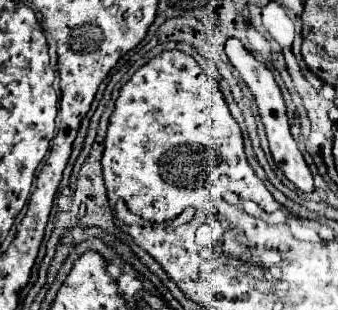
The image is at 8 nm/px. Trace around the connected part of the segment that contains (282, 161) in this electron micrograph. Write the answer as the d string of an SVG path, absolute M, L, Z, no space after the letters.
M230 38L226 42L226 56L228 60L232 62L232 66L240 72L242 80L246 82L246 86L250 88L256 104L258 104L258 114L262 118L262 124L266 128L266 136L268 136L268 146L270 146L270 152L272 152L272 158L276 162L276 166L284 172L284 176L302 192L312 192L314 190L314 182L312 182L312 174L310 174L310 168L302 156L302 152L298 150L292 134L290 134L290 124L288 124L288 116L286 116L286 106L284 106L284 100L282 100L282 92L274 80L274 74L260 62L256 60L244 46L240 40L236 38Z

